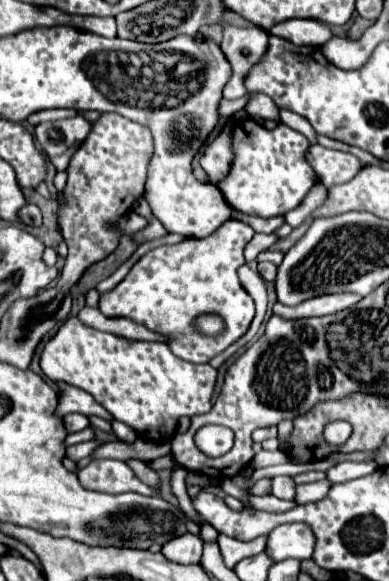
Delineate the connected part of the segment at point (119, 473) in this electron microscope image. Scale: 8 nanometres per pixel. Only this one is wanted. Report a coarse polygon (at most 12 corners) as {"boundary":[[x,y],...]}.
{"boundary":[[94,461],[78,471],[86,489],[158,495],[122,461]]}

